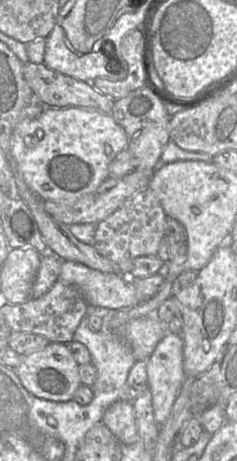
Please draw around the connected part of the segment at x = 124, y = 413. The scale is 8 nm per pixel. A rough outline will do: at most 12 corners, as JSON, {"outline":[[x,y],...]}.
{"outline":[[119,400],[102,422],[123,445],[139,440],[133,401]]}

